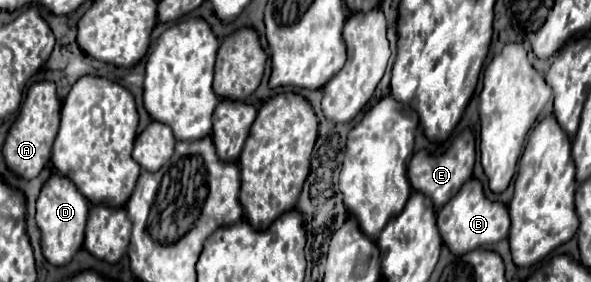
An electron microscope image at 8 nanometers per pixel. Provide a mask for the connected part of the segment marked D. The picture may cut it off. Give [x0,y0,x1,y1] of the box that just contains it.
[36,173,90,265]

